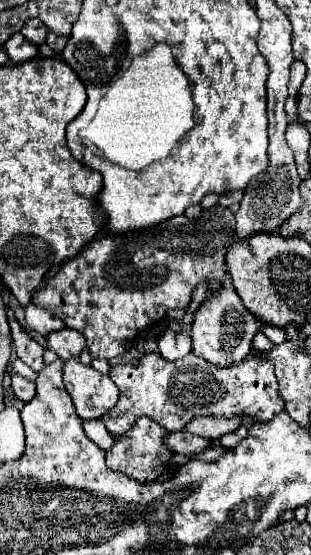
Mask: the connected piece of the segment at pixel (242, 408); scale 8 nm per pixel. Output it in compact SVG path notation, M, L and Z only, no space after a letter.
M146 353L138 365L132 365L132 363L112 365L108 377L120 389L118 403L102 417L108 433L114 437L128 433L140 417L150 417L166 431L182 431L194 417L200 417L200 415L226 415L226 417L244 415L246 423L254 423L254 421L272 419L280 411L284 411L282 399L276 387L274 363L270 363L270 359L264 359L252 353L246 355L246 359L242 359L240 363L234 363L230 367L218 367L214 363L206 363L206 359L194 353L188 353L184 359L178 359L178 361L166 361L160 353Z

